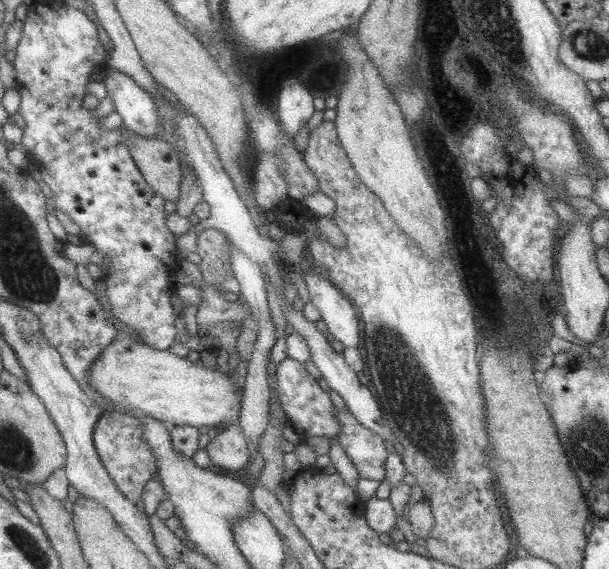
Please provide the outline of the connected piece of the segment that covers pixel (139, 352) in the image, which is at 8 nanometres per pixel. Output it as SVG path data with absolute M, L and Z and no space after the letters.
M115 325L118 334L114 340L98 355L89 366L87 384L93 387L103 398L107 398L112 406L129 413L145 414L164 424L173 426L227 427L236 417L239 418L243 392L238 391L238 385L228 372L220 372L204 367L198 360L192 363L187 356L176 356L169 350L158 350L146 343L137 341L130 333L126 333L119 325Z

